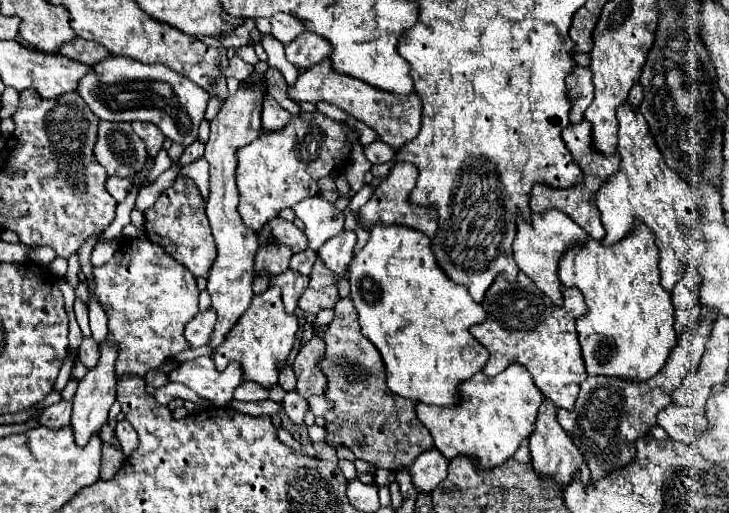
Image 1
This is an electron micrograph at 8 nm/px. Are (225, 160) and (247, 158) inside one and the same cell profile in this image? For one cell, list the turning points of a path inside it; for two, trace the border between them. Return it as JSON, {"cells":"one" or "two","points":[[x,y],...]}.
{"cells":"two","points":[[240,214],[238,214],[237,209],[239,204],[239,190],[236,182],[237,153],[238,150],[247,146],[250,142],[257,140],[264,130]]}

